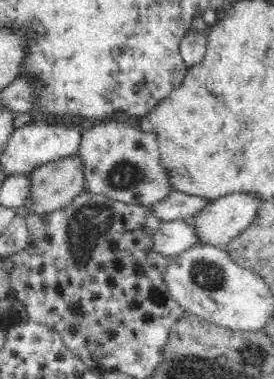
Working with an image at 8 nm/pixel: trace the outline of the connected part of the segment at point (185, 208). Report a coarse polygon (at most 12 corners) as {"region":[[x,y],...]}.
{"region":[[174,190],[155,203],[153,215],[166,222],[191,219],[206,198]]}

